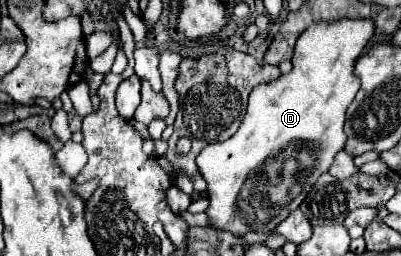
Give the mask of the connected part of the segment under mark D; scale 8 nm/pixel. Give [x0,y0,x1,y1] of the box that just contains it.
[196,21,372,235]

